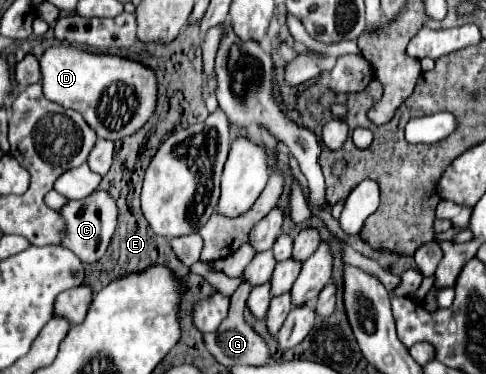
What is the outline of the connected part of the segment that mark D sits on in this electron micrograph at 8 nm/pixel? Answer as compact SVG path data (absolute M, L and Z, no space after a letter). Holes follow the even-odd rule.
M58 45L44 51L44 55L40 57L40 69L42 69L44 95L50 101L56 101L64 107L70 107L82 113L88 125L92 125L92 129L102 139L116 141L118 133L130 135L138 131L156 111L158 79L154 69L140 61L130 61L126 57L110 55L110 53L96 55L72 45ZM132 89L136 89L136 97ZM136 99L140 101L140 105ZM130 117L132 121L128 121Z

